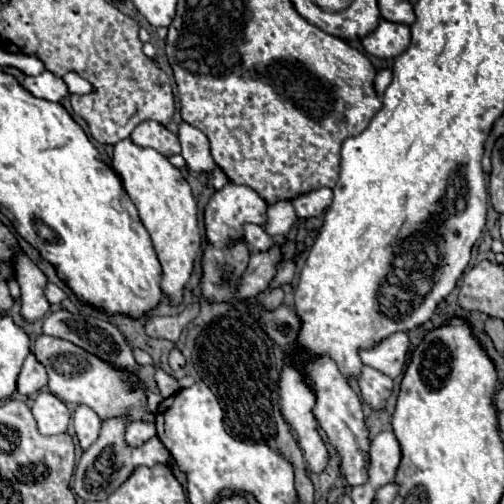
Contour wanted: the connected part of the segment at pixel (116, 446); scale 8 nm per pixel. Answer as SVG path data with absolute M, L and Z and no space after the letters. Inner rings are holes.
M106 418L102 422L102 430L98 440L82 454L76 474L74 474L74 492L82 500L106 500L114 490L118 490L140 466L156 466L156 464L170 464L170 454L158 440L148 440L144 446L130 446L124 438L128 420L124 418Z

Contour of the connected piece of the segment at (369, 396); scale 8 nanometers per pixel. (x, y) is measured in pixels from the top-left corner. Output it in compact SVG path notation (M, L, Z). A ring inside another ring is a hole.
M362 366L362 372L358 376L358 386L362 398L372 408L384 408L384 402L392 394L392 380L370 366Z

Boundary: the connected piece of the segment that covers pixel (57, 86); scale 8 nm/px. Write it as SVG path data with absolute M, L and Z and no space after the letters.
M42 72L38 76L26 76L22 86L36 98L44 98L50 102L60 102L64 96L68 96L68 88L62 82L62 78L50 72Z

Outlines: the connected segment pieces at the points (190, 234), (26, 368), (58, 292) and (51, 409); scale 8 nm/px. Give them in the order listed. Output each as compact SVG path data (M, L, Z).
M124 138L114 146L112 170L122 180L124 190L138 208L140 220L152 238L154 250L164 272L162 292L168 298L172 298L174 304L178 304L182 300L182 288L190 278L194 260L200 254L202 242L196 218L196 200L190 192L190 186L184 180L182 172L176 166L172 166L166 156L152 148L142 148L134 144L130 138Z
M30 354L20 370L20 376L16 382L16 392L22 396L30 396L30 394L38 392L42 386L46 386L46 382L48 382L48 376L46 376L44 366Z
M52 283L47 284L45 295L51 304L60 304L67 298L67 295L58 286Z
M40 392L32 404L32 414L42 434L62 434L70 422L68 406L50 392Z

